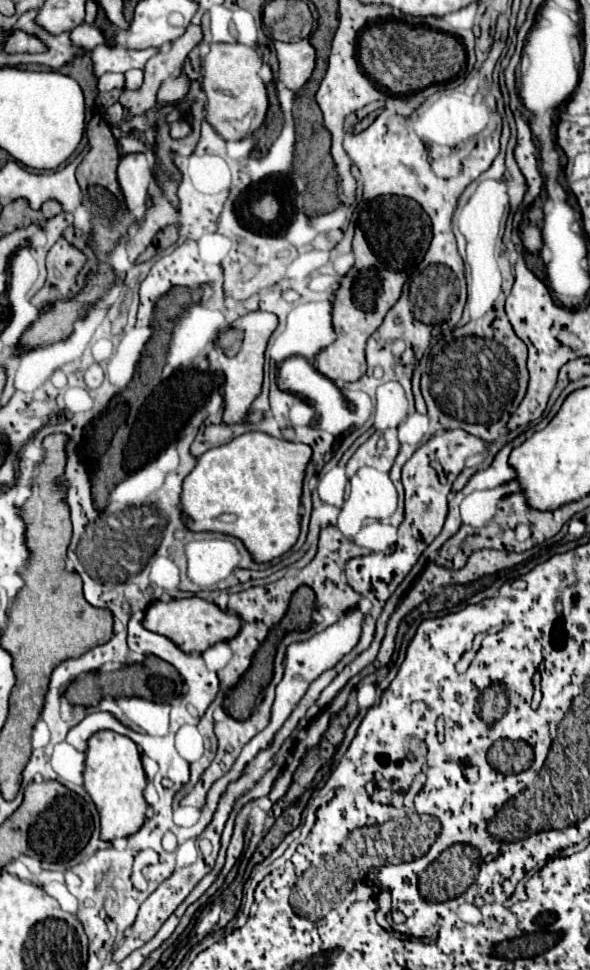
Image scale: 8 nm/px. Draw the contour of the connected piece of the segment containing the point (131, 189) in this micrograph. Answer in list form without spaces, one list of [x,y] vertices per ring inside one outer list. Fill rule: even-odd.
[[[132,152],[132,154],[120,156],[118,182],[130,210],[136,210],[146,204],[148,184],[152,182],[152,176],[154,176],[154,170],[148,160],[150,158],[144,152]]]

